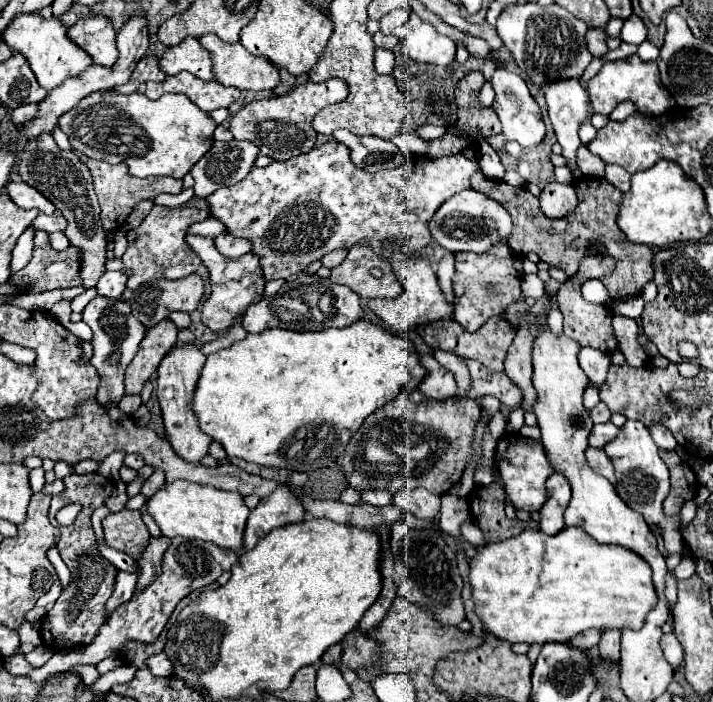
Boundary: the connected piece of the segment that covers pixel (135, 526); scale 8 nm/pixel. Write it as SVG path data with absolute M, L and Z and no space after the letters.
M121 510L115 514L109 514L103 520L103 530L105 530L105 544L121 550L135 560L141 556L141 552L149 544L149 530L145 522L141 520L139 510Z

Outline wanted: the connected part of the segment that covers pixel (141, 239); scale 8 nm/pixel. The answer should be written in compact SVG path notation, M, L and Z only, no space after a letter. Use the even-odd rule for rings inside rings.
M193 196L187 204L183 204L183 206L179 206L179 208L153 206L153 210L151 210L149 216L141 222L141 226L127 232L129 246L127 246L127 250L125 250L123 264L133 270L133 276L129 278L127 286L129 286L131 290L135 290L137 286L141 286L141 284L145 284L145 282L149 282L149 280L155 280L155 278L177 280L183 278L183 276L193 274L193 272L199 268L201 260L185 242L185 234L187 234L187 228L189 228L193 222L205 220L205 218L209 218L209 216L211 216L211 212L209 212L207 200L197 198L197 196Z

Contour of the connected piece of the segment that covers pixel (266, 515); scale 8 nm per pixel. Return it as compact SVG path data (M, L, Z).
M279 486L267 498L263 498L255 510L251 510L245 528L245 550L251 550L273 528L295 524L303 518L305 508L301 506L301 498L297 498L289 486Z

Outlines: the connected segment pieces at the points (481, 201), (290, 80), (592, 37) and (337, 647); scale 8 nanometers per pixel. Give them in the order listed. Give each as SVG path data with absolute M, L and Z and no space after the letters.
M465 190L457 196L449 198L441 206L441 210L437 210L437 214L429 222L429 228L431 228L433 238L451 252L469 250L469 252L485 254L495 244L499 244L499 240L507 242L507 238L513 230L513 220L509 218L509 212L499 202L493 202L489 196L485 196L477 190Z
M281 70L281 82L279 82L279 86L273 92L283 96L283 94L287 94L295 86L295 82L297 82L297 78L293 74L289 74L287 70Z
M589 30L589 34L587 34L587 46L589 46L589 52L593 52L593 56L595 58L601 58L601 56L605 56L607 54L607 44L605 44L605 40L607 40L607 34L605 34L605 30Z
M337 642L337 644L333 644L333 646L327 648L327 652L323 654L321 662L323 664L335 664L335 666L339 666L341 664L341 654L343 654L343 644Z

